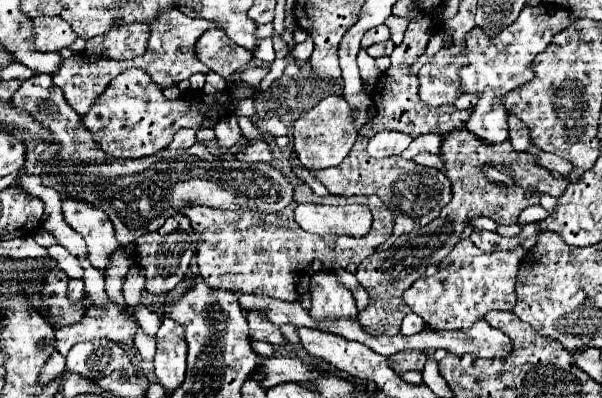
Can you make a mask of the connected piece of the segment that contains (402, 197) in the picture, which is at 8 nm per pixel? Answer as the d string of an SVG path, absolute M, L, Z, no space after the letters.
M358 136L350 154L344 158L340 166L312 172L328 188L332 196L360 196L360 194L380 196L382 202L390 204L396 212L394 238L398 238L400 234L412 232L418 226L426 226L450 202L452 198L450 180L440 170L418 166L412 160L404 160L400 156L390 156L382 160L370 158L366 152L366 144L368 144L368 138Z

